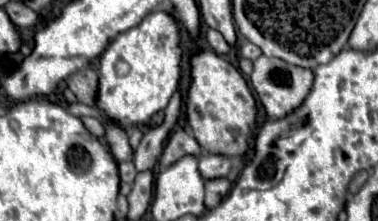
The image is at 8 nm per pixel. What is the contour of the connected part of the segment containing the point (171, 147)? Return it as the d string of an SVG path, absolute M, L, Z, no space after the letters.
M176 129L166 147L164 147L164 153L160 157L160 167L170 167L172 163L176 163L176 159L182 159L184 155L196 155L200 157L202 155L202 147L198 145L198 141L194 139L194 135L190 131L184 131L184 129Z

